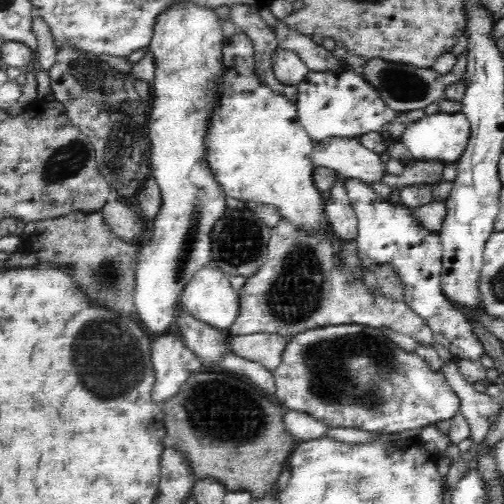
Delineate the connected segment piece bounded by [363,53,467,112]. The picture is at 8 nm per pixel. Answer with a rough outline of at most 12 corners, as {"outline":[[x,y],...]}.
{"outline":[[466,53],[448,74],[367,58],[363,78],[392,110],[442,101],[463,80]]}

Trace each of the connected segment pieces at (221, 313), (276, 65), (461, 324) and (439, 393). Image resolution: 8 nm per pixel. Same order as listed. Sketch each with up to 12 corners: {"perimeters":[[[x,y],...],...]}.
{"perimeters":[[[206,265],[179,298],[202,323],[226,332],[239,313],[229,277]],[[276,48],[271,59],[274,79],[296,87],[308,75],[302,59]],[[356,179],[330,189],[331,230],[388,265],[454,358],[484,352],[442,293],[442,243]],[[380,329],[292,335],[279,404],[386,435],[450,420],[443,374]]]}

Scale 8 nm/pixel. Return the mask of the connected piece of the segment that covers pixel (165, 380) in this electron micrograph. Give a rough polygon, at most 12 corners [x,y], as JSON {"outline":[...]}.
{"outline":[[174,327],[151,342],[156,405],[175,396],[202,359]]}

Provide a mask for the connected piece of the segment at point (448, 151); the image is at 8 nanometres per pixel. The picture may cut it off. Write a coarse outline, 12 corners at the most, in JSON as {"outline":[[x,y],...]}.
{"outline":[[462,111],[408,122],[398,142],[412,160],[445,165],[467,147]]}

